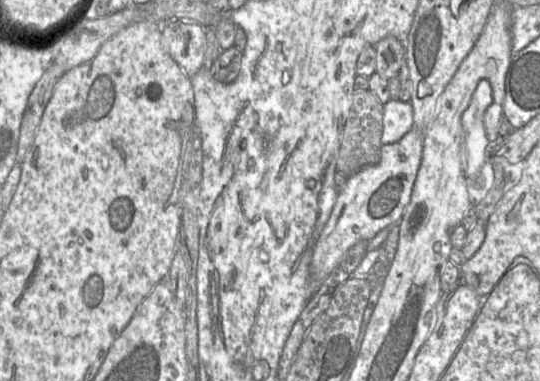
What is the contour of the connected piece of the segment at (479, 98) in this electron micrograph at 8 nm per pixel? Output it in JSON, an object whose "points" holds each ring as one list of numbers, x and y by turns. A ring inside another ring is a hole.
{"points":[[481,80,468,109,462,115,466,135,467,162,464,174,474,175,486,161,485,150,490,143,485,126,484,112,492,103,492,89,487,80]]}

